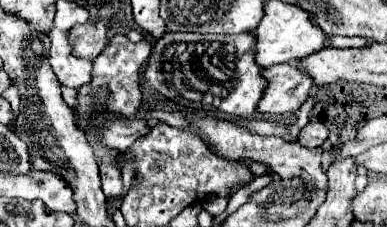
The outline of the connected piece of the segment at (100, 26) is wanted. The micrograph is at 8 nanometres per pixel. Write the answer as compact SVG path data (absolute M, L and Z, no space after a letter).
M98 19L96 23L90 21L84 25L76 25L70 33L72 53L80 59L92 61L106 47L108 31L110 31L110 23L106 19Z

